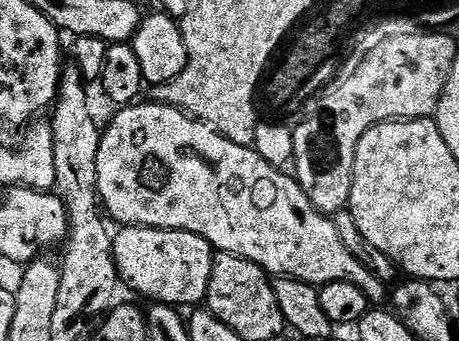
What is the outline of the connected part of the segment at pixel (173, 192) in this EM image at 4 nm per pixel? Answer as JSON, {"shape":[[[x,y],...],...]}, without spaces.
{"shape":[[[156,101],[143,102],[122,106],[110,121],[109,128],[104,128],[99,145],[97,191],[114,224],[195,233],[218,252],[243,257],[259,265],[270,276],[298,279],[314,285],[347,281],[359,285],[370,304],[384,304],[381,303],[384,299],[386,302],[386,284],[372,275],[349,252],[347,245],[343,245],[336,222],[313,208],[292,174],[272,167],[253,147],[235,145],[235,141],[223,137],[215,128],[185,114],[178,107]]]}

